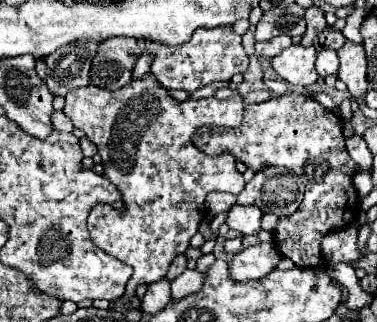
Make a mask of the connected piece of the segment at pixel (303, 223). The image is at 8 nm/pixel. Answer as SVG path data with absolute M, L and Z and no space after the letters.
M286 93L286 95L274 97L270 101L250 105L244 109L244 121L240 127L236 127L232 131L200 129L194 135L194 143L200 151L204 151L208 155L228 151L236 159L240 159L242 163L252 167L254 171L260 171L262 167L270 167L270 165L282 165L282 167L294 171L296 175L306 175L306 193L304 193L304 199L300 203L300 209L294 215L280 217L276 233L274 233L276 247L280 249L280 253L284 257L292 259L296 267L322 265L320 239L326 233L330 233L332 229L340 229L340 227L356 221L356 217L358 217L358 195L356 195L356 189L352 185L352 175L358 171L358 167L354 165L354 161L350 159L350 155L346 151L346 143L342 137L342 119L336 117L326 107L322 107L320 103L316 103L312 97L298 95L298 93Z

